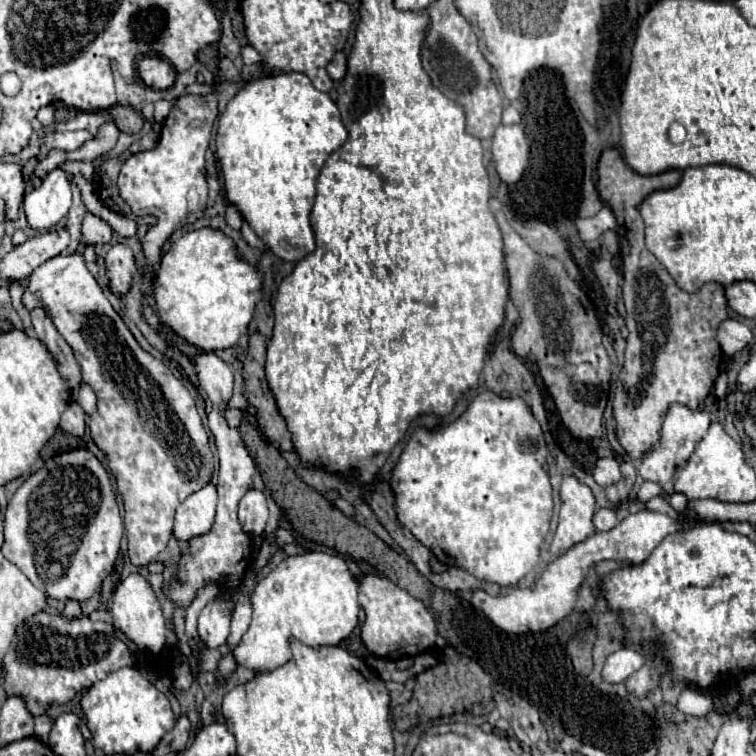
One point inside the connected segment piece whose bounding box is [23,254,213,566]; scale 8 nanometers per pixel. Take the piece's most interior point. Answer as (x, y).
(146, 422)

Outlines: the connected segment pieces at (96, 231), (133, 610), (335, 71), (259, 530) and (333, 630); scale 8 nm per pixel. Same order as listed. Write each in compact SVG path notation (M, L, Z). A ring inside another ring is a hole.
M87 212L83 218L81 234L85 244L107 244L113 238L113 228L103 218Z
M131 574L125 578L115 594L113 594L113 624L117 630L125 632L127 638L131 638L141 652L161 652L167 644L167 628L165 628L165 618L161 614L161 604L155 596L155 592L149 588L147 580L139 574Z
M337 52L335 58L327 66L327 72L329 72L331 80L341 80L345 76L345 70L347 70L347 58L343 52Z
M249 490L239 502L239 522L251 536L261 536L269 518L267 498L261 490Z
M319 550L289 556L257 584L251 596L253 622L241 644L235 648L237 664L257 672L283 666L291 656L291 636L313 648L339 644L359 622L357 590L355 576L341 556Z

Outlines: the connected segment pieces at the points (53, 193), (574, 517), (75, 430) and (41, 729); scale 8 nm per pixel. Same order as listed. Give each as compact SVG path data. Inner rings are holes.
M61 168L43 178L43 184L25 196L27 224L33 230L47 232L67 216L71 208L71 184Z
M565 476L561 482L561 510L559 526L551 542L551 554L561 556L571 546L583 542L595 534L591 522L595 512L595 498L591 490L573 476Z
M71 402L69 404L69 408L63 412L63 416L61 416L61 428L67 432L67 434L71 434L71 436L77 436L77 438L81 438L83 434L85 434L85 428L87 428L87 424L85 424L85 412L83 412L83 408L77 404L77 402Z
M37 716L37 718L35 718L35 732L33 732L33 736L35 736L37 740L41 740L43 744L47 744L49 730L51 730L51 720L49 720L49 716Z

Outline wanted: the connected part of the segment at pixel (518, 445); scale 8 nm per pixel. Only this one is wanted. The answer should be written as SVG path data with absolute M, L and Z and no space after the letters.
M485 390L481 394L477 394L477 398L467 406L467 410L449 426L439 428L437 432L431 432L427 428L417 428L413 430L407 446L403 448L399 462L395 464L393 472L391 472L391 490L395 492L395 514L397 520L427 548L431 548L433 552L437 552L437 560L441 560L443 564L449 566L457 566L463 568L467 572L471 572L473 576L477 576L479 580L487 580L487 582L495 582L501 588L505 586L515 586L527 572L531 572L531 568L539 562L539 546L543 544L547 532L549 532L549 518L553 514L553 496L551 496L551 482L549 482L549 474L545 470L545 454L547 454L547 446L545 446L545 438L543 438L543 430L539 426L539 422L533 418L529 406L525 404L523 398L503 398L497 396L493 390Z

